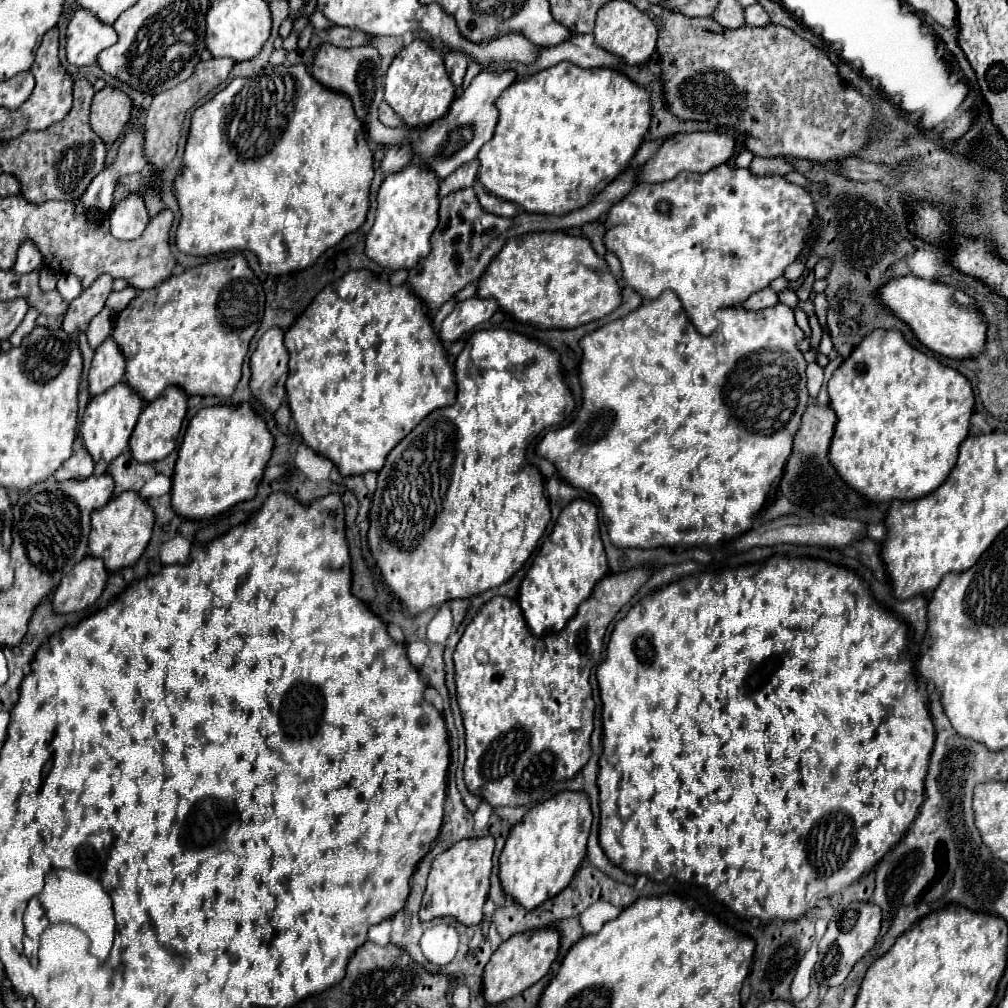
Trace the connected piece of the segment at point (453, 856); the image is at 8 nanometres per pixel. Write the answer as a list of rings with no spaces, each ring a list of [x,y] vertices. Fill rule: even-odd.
[[[483,836],[483,838],[469,838],[465,842],[457,842],[457,846],[451,846],[443,854],[439,854],[433,860],[427,890],[423,896],[423,904],[419,910],[421,920],[433,920],[433,918],[445,918],[453,916],[461,924],[479,924],[483,920],[483,904],[487,900],[489,892],[489,878],[491,878],[491,856],[495,848],[495,838]]]

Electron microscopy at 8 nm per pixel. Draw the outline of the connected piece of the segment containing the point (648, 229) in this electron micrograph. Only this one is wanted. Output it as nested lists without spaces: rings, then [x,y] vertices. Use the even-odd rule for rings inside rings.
[[[723,164],[723,166],[717,166],[715,170],[699,176],[699,174],[679,174],[677,178],[673,180],[667,180],[667,182],[659,182],[659,184],[639,184],[627,198],[623,198],[621,202],[613,204],[613,208],[609,210],[607,214],[607,220],[605,220],[605,228],[607,228],[607,234],[605,234],[605,246],[607,250],[611,250],[619,262],[621,262],[621,270],[623,270],[623,280],[627,286],[631,286],[633,290],[637,290],[643,298],[659,298],[665,290],[673,290],[689,320],[695,324],[695,328],[709,336],[715,326],[717,326],[717,320],[715,320],[715,312],[723,306],[739,306],[743,304],[751,294],[767,288],[775,278],[783,276],[787,266],[793,264],[801,252],[809,246],[809,238],[813,238],[815,230],[813,230],[813,218],[815,218],[815,206],[813,206],[813,198],[811,194],[797,186],[797,184],[791,184],[787,182],[785,178],[779,178],[779,176],[755,176],[751,174],[751,170],[745,170],[745,168],[737,168],[737,166],[729,166],[729,164]]]

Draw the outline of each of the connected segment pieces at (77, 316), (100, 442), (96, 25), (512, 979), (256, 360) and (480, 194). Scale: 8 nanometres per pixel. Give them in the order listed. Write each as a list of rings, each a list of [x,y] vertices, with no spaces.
[[[101,274],[89,288],[85,288],[85,290],[81,292],[79,298],[75,298],[75,300],[69,304],[69,310],[67,310],[65,318],[63,318],[63,330],[65,330],[67,334],[81,334],[81,332],[85,332],[87,326],[89,326],[89,322],[103,310],[105,300],[107,300],[107,296],[109,296],[111,292],[113,292],[113,278],[111,278],[109,274]]]
[[[119,382],[117,386],[111,386],[105,394],[91,398],[91,402],[87,404],[85,414],[83,414],[81,436],[83,436],[83,446],[87,448],[87,452],[91,454],[91,458],[95,462],[99,462],[99,460],[111,462],[127,448],[129,436],[137,424],[141,410],[143,410],[143,400],[125,382]]]
[[[79,8],[67,26],[67,60],[75,66],[89,66],[97,56],[117,42],[113,26],[103,24],[95,14]]]
[[[541,928],[541,930],[527,930],[521,934],[511,936],[507,942],[503,942],[491,956],[491,960],[485,966],[483,984],[485,984],[485,1000],[489,1004],[497,1004],[503,1000],[509,1000],[535,982],[539,982],[551,968],[553,960],[559,954],[561,936],[555,928]]]
[[[267,330],[251,356],[251,392],[265,408],[277,410],[285,402],[285,380],[289,372],[289,352],[283,344],[283,330]]]
[[[475,178],[475,182],[473,182],[473,190],[475,190],[481,206],[483,206],[485,210],[489,210],[491,214],[507,216],[507,218],[511,218],[511,216],[517,214],[517,206],[515,206],[513,202],[507,202],[507,200],[503,200],[503,198],[491,196],[485,188],[481,188],[481,182],[477,182],[477,178]]]

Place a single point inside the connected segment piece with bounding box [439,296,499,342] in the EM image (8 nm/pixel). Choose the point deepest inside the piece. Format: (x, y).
(470, 313)

